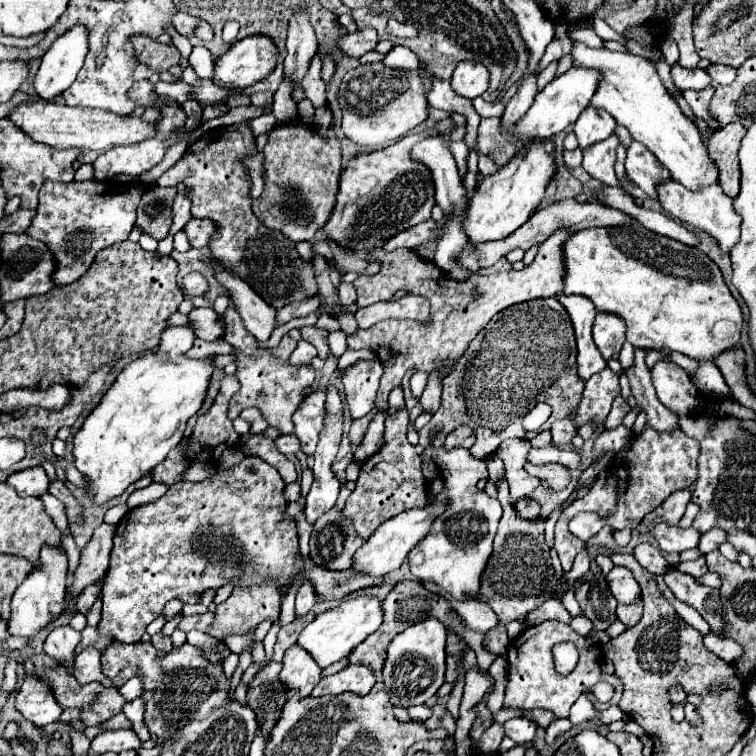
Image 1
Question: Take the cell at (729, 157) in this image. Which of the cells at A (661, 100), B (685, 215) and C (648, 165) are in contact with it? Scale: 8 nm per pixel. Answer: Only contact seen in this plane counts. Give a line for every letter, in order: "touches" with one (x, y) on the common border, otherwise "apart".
A: touches (715, 162)
B: touches (723, 191)
C: apart

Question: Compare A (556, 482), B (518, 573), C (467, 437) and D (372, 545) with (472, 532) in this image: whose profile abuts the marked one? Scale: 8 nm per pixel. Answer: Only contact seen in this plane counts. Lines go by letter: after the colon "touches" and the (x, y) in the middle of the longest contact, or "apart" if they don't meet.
A: apart
B: touches (492, 544)
C: touches (456, 447)
D: touches (430, 526)

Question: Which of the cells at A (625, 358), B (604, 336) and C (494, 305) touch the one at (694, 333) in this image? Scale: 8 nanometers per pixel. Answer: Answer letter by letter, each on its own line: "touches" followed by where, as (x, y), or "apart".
A: touches (631, 343)
B: touches (621, 318)
C: touches (564, 259)

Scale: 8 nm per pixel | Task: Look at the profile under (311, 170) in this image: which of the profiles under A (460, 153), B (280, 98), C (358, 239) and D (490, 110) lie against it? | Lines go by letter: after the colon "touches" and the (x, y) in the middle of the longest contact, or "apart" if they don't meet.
A: apart
B: touches (288, 122)
C: touches (335, 200)
D: apart

